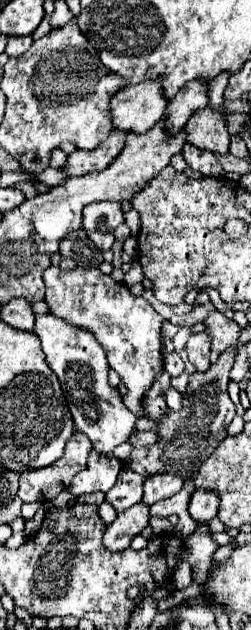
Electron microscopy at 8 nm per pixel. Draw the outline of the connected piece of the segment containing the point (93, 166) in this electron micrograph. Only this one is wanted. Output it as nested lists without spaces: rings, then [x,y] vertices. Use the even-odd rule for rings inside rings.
[[[115,129],[109,135],[109,139],[105,139],[105,143],[101,143],[99,147],[91,149],[91,151],[83,151],[83,149],[73,151],[67,159],[65,171],[71,177],[79,177],[79,175],[93,173],[93,171],[103,171],[119,155],[119,151],[125,147],[127,135],[129,135],[127,131]]]

